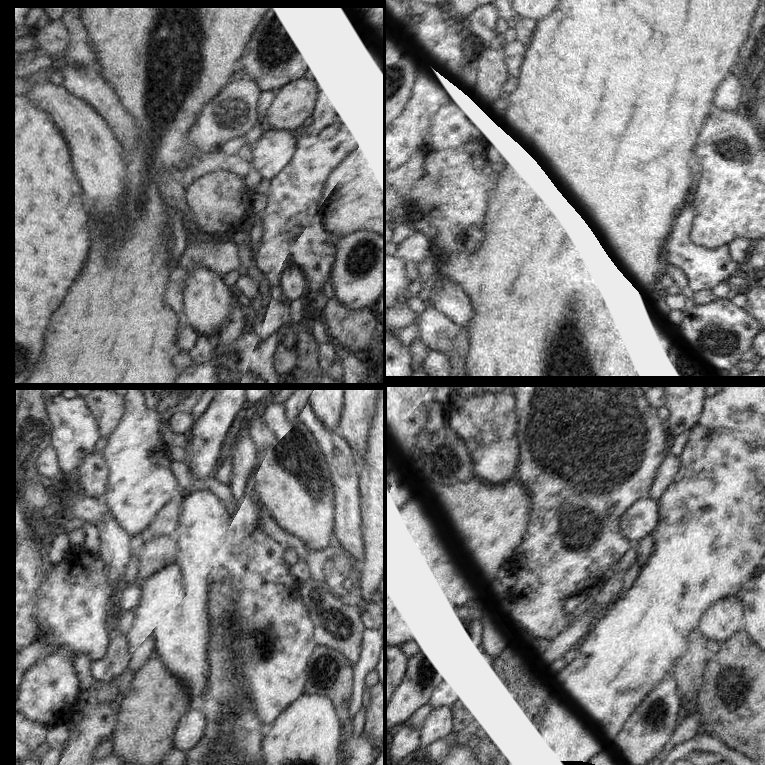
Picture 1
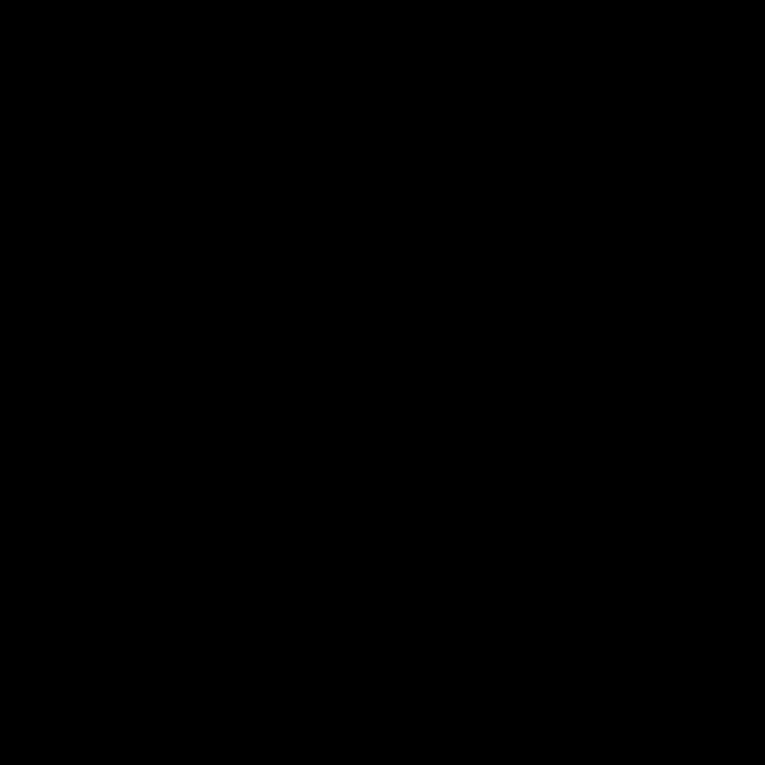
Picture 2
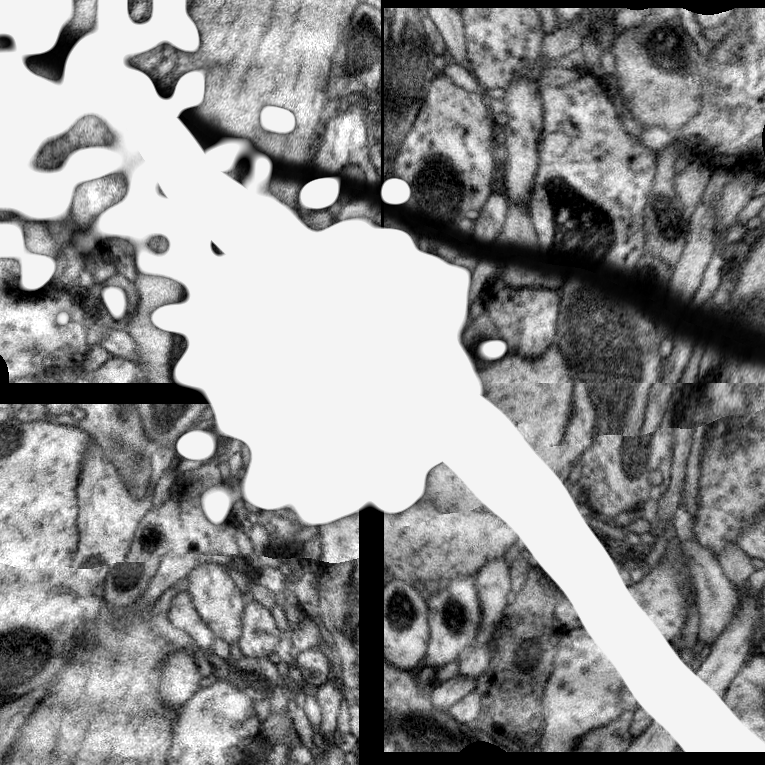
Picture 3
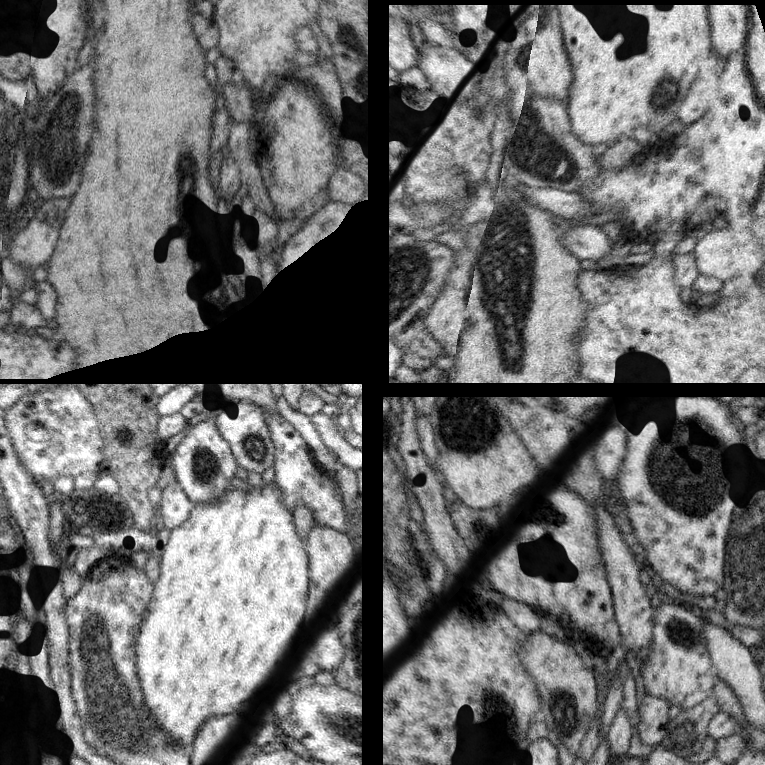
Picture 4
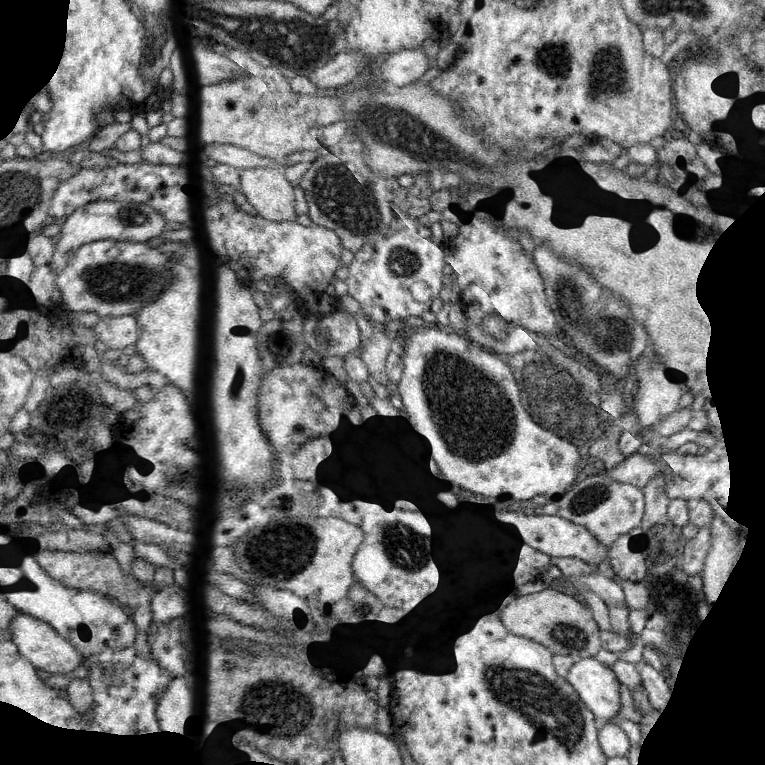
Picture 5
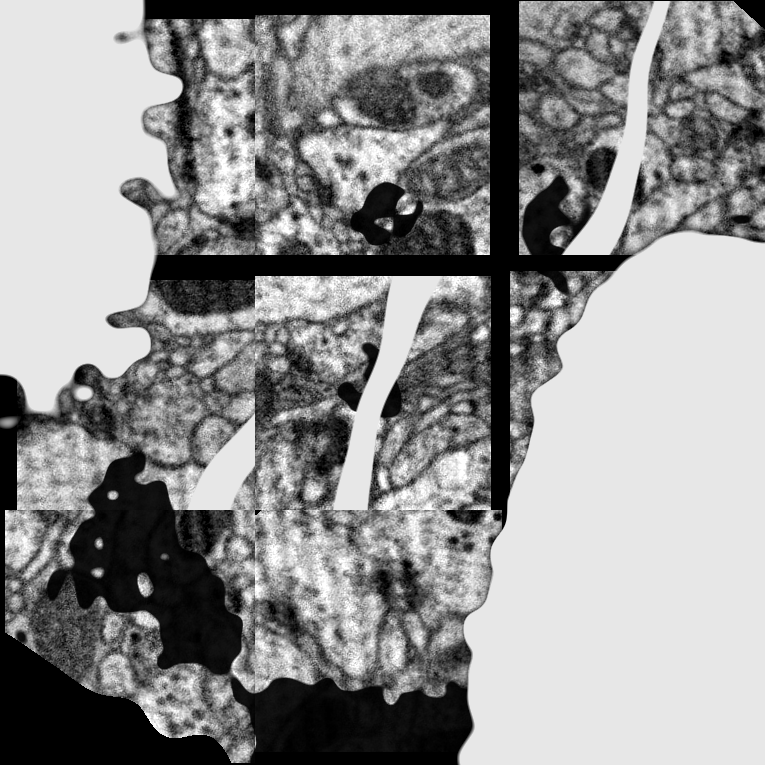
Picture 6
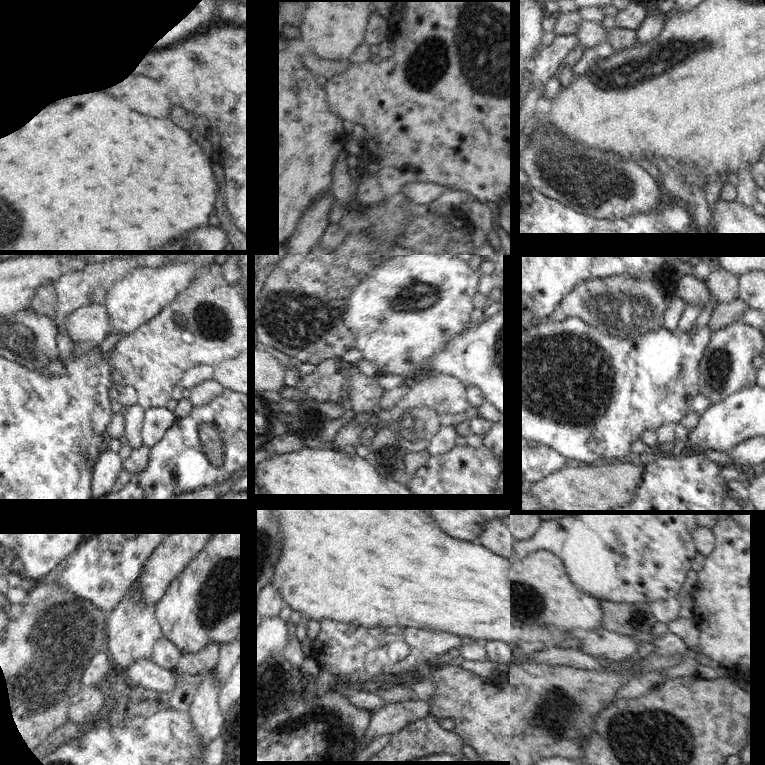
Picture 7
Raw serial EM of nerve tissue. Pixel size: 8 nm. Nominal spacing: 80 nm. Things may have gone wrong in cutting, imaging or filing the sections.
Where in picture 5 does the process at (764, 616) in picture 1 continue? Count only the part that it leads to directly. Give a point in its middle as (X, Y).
(43, 649)

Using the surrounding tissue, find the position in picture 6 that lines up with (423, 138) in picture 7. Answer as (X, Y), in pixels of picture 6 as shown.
(476, 569)

